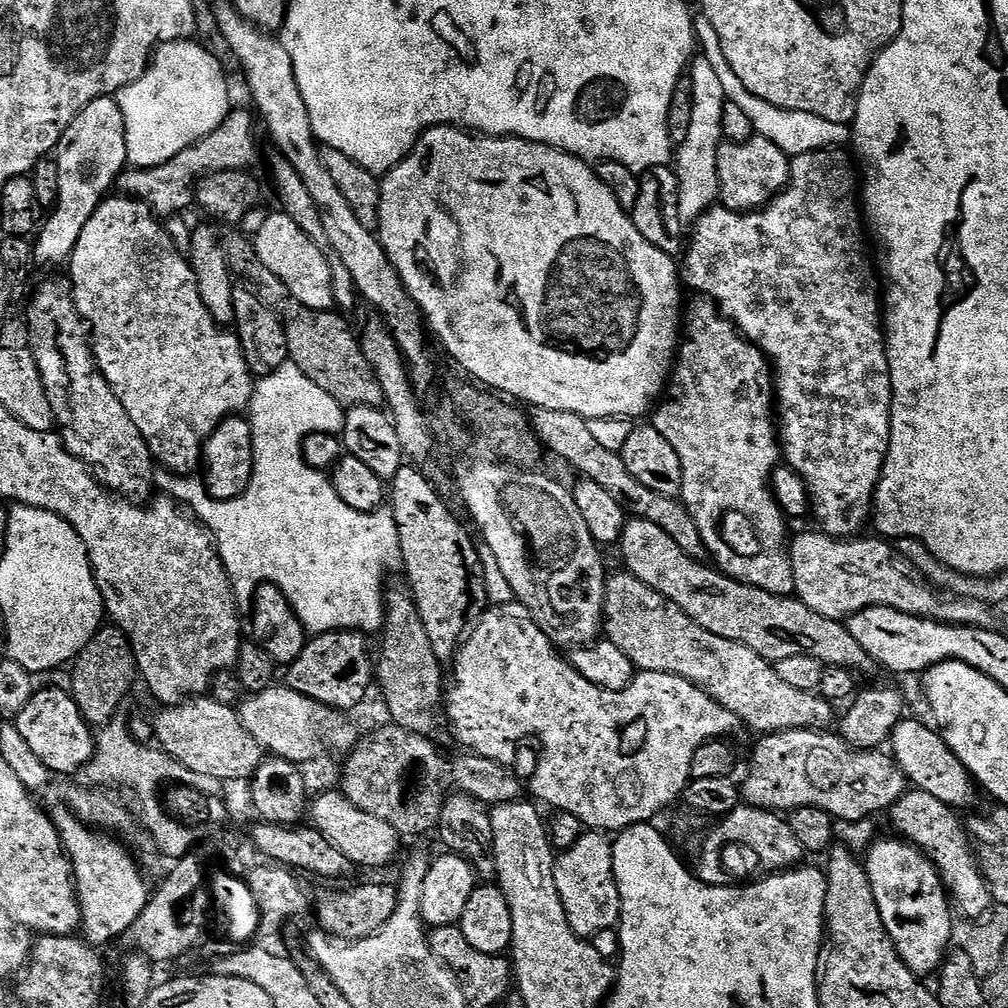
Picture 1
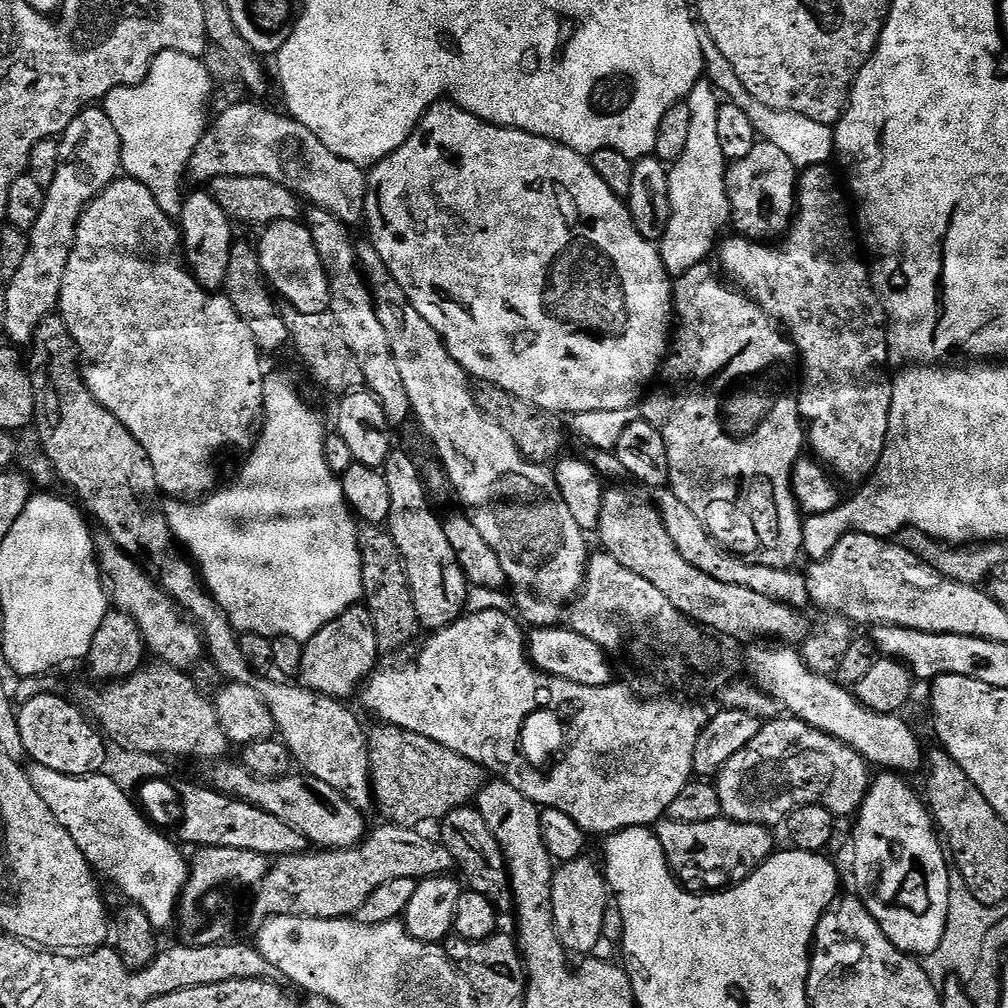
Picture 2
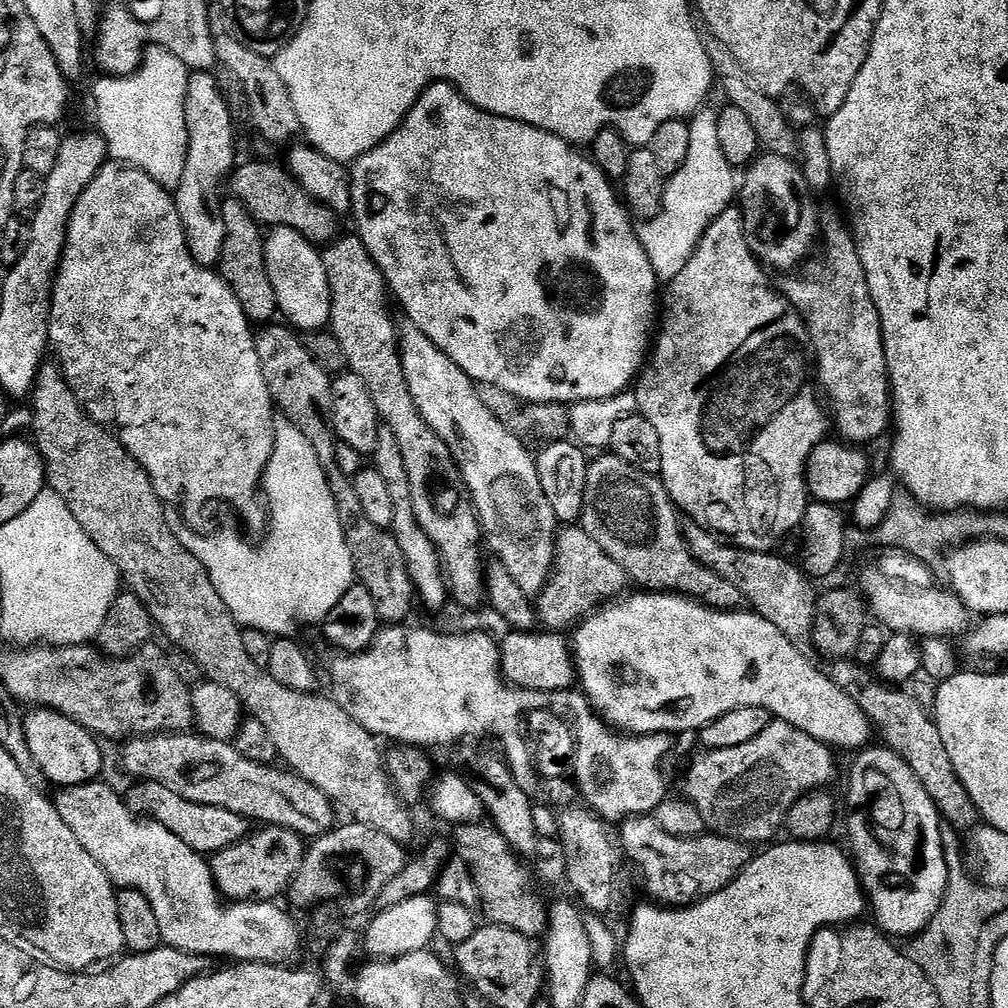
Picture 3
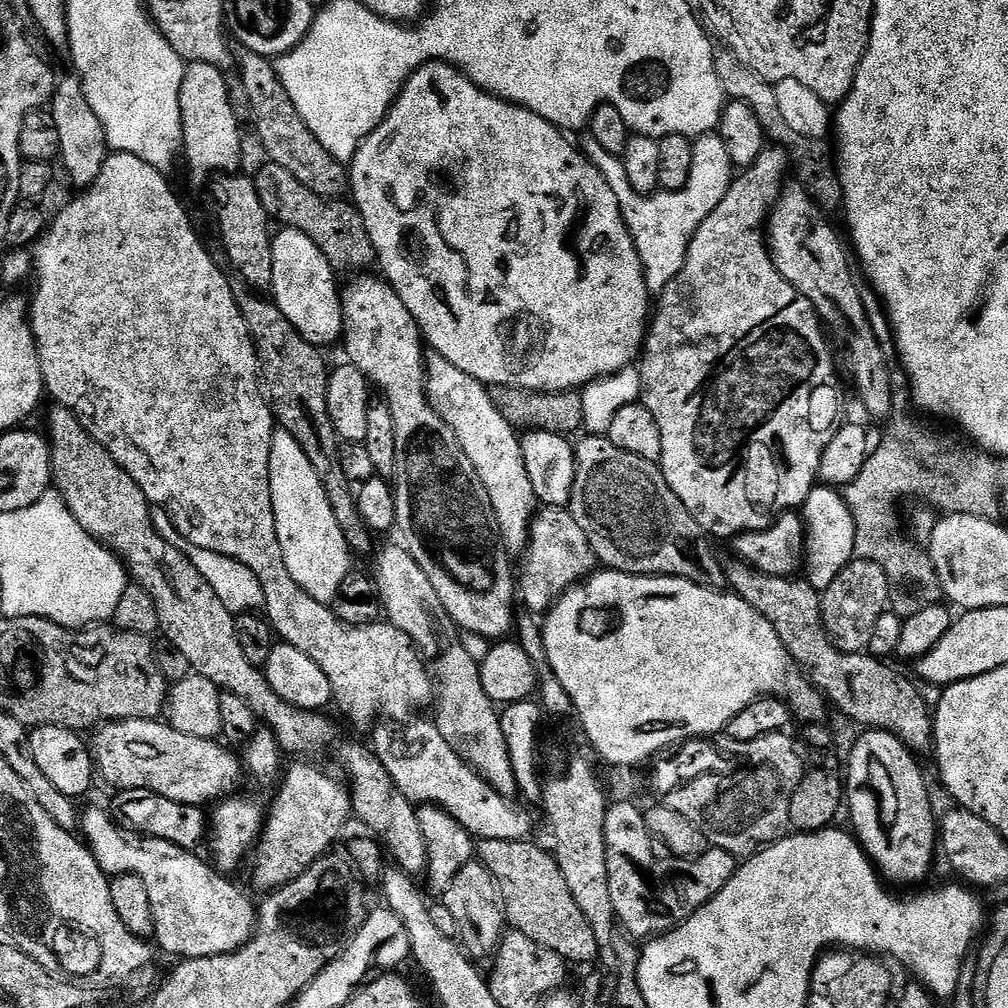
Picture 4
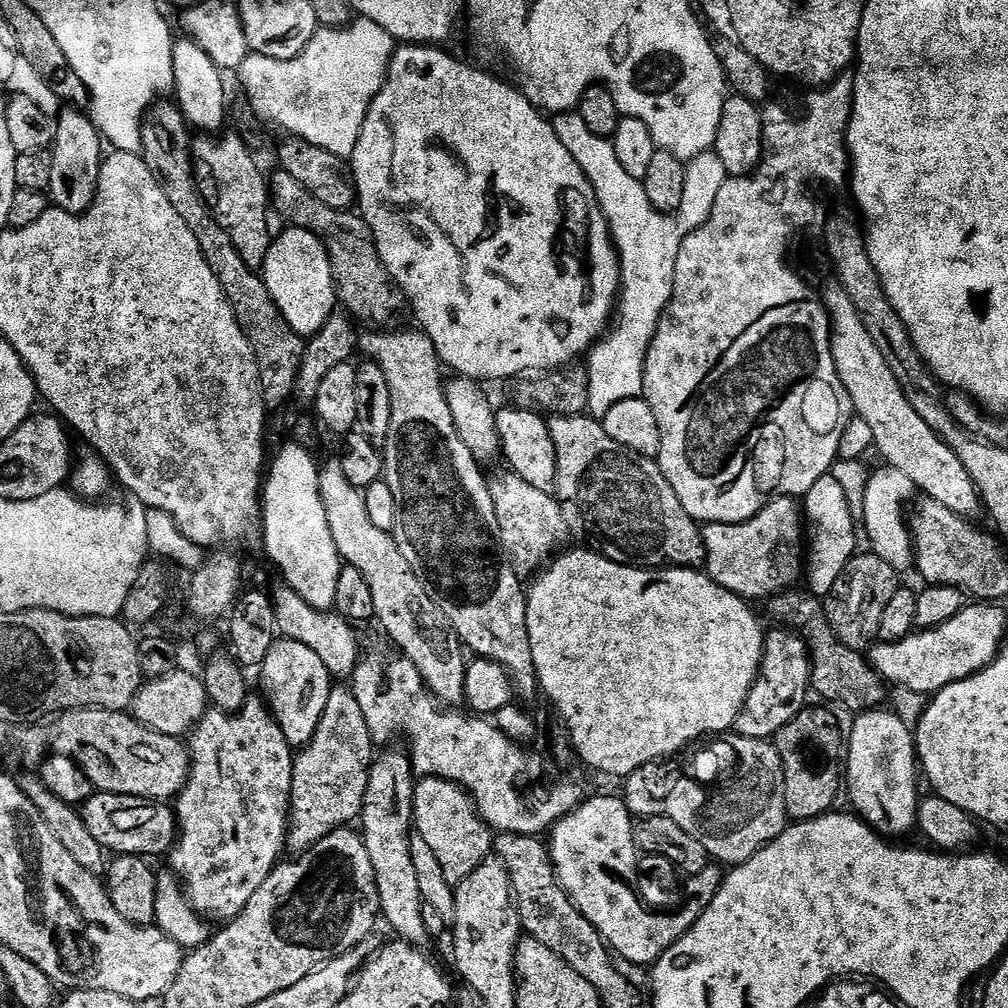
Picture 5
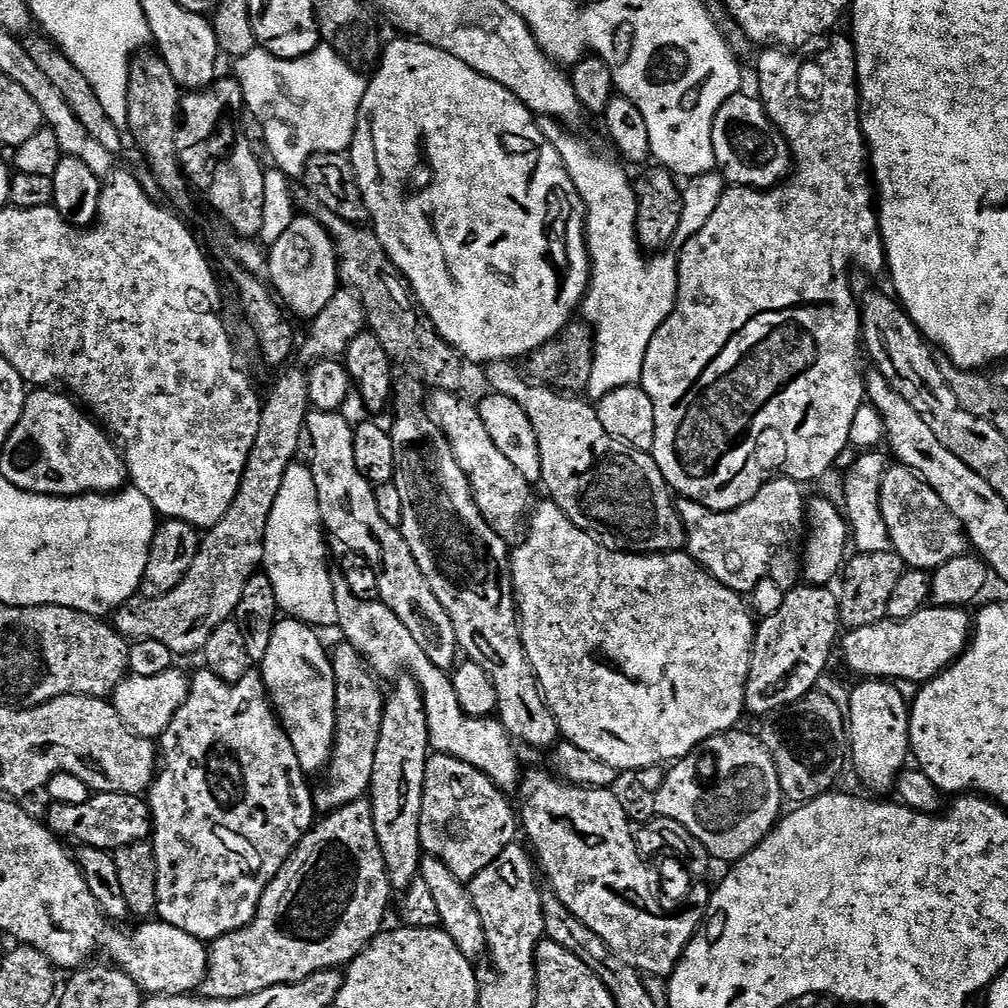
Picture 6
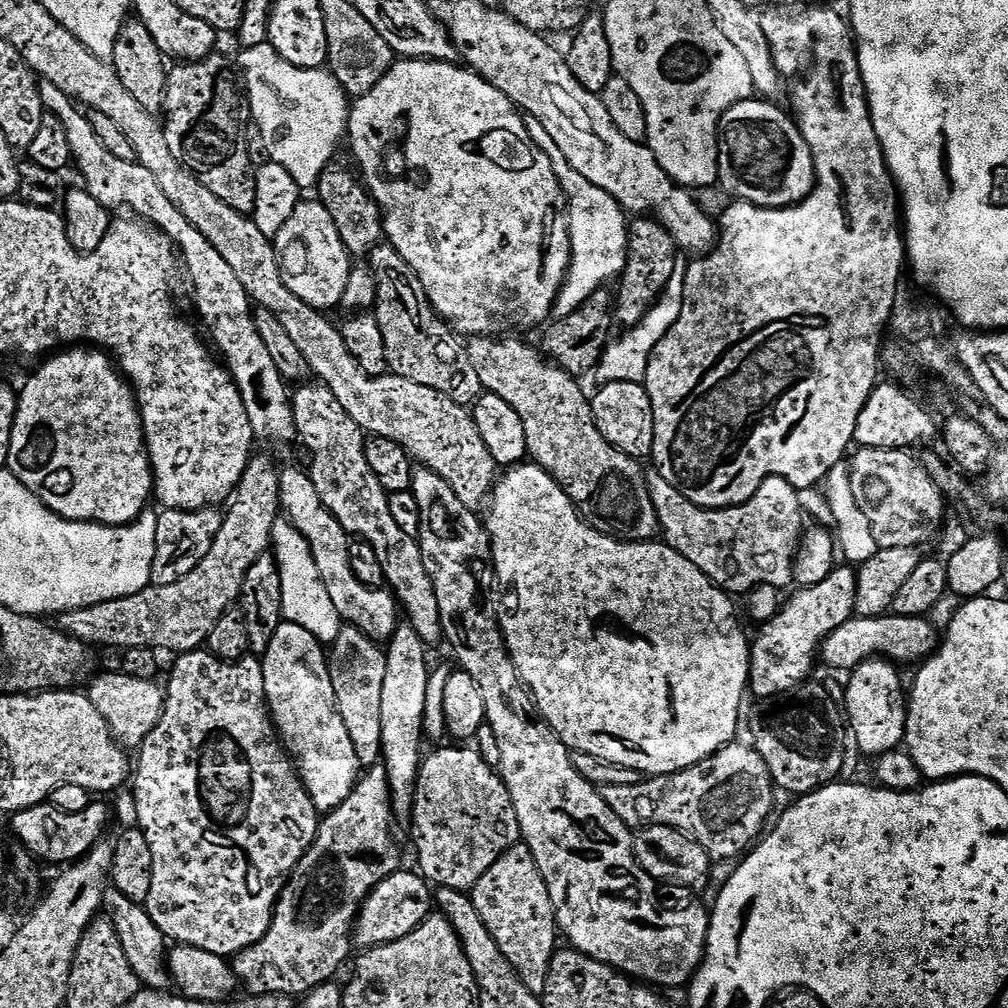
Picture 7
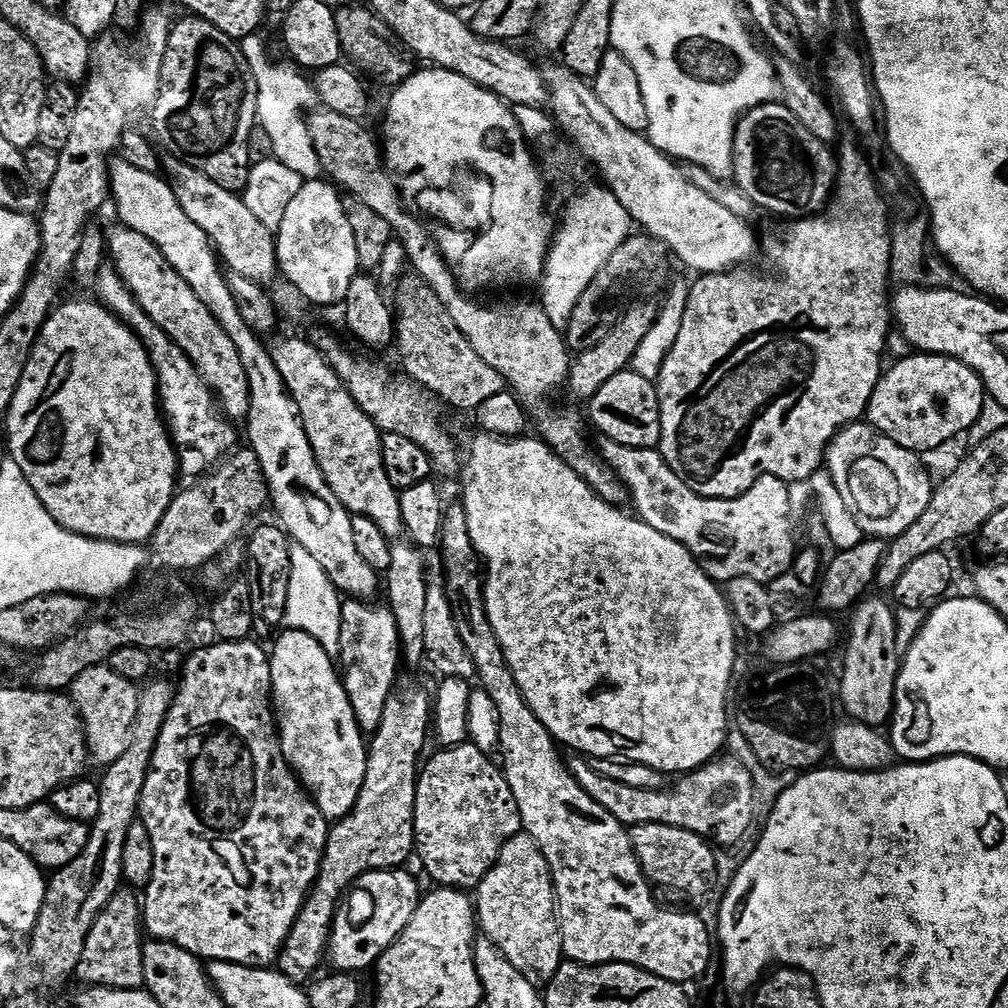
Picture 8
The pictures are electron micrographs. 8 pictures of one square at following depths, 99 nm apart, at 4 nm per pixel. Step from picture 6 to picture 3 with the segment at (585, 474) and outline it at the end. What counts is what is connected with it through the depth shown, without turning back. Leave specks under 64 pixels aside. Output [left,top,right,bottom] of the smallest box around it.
[578,454,745,612]

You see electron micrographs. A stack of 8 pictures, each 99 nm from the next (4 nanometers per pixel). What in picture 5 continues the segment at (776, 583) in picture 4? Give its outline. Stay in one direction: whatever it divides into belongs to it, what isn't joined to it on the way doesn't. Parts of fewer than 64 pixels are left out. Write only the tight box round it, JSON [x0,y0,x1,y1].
[767,590,889,714]

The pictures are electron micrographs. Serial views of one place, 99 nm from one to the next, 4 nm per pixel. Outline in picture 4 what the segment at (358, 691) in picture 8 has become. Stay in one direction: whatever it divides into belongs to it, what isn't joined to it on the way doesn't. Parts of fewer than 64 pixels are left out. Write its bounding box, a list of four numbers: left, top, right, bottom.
[250,762,354,894]

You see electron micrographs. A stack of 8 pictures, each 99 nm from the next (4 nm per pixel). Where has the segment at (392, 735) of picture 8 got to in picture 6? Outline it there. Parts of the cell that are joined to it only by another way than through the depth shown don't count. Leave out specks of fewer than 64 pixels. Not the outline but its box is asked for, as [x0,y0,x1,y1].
[203,799,394,1000]

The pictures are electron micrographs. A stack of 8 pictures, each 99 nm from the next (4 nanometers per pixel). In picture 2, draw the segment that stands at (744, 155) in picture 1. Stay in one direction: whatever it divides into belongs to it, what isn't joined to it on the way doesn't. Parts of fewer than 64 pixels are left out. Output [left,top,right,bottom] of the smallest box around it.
[726,142,798,242]

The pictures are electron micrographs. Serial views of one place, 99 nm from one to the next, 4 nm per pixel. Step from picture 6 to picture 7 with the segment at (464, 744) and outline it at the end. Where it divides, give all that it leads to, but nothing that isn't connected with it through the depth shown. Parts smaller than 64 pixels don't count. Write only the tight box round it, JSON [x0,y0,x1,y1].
[280,467,402,642]

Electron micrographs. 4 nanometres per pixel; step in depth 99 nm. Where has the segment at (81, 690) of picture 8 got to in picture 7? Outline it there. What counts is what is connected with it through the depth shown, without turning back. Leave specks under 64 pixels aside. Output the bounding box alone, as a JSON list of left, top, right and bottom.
[86,671,164,750]

